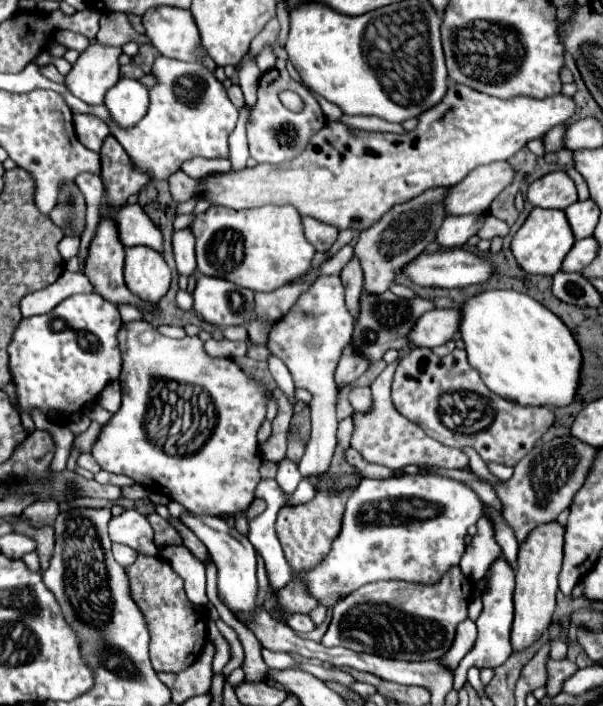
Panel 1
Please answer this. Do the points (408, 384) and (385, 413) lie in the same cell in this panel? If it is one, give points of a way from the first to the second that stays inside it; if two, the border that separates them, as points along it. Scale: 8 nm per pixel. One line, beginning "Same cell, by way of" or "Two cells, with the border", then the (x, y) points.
Two cells, with the border (400, 359), (392, 381), (392, 401), (394, 407), (405, 418), (415, 422), (431, 438), (435, 439)

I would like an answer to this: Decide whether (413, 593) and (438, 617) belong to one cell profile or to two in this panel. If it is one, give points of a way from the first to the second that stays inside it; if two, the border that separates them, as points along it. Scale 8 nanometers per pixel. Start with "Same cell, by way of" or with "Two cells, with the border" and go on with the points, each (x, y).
Same cell, by way of (434, 613)

